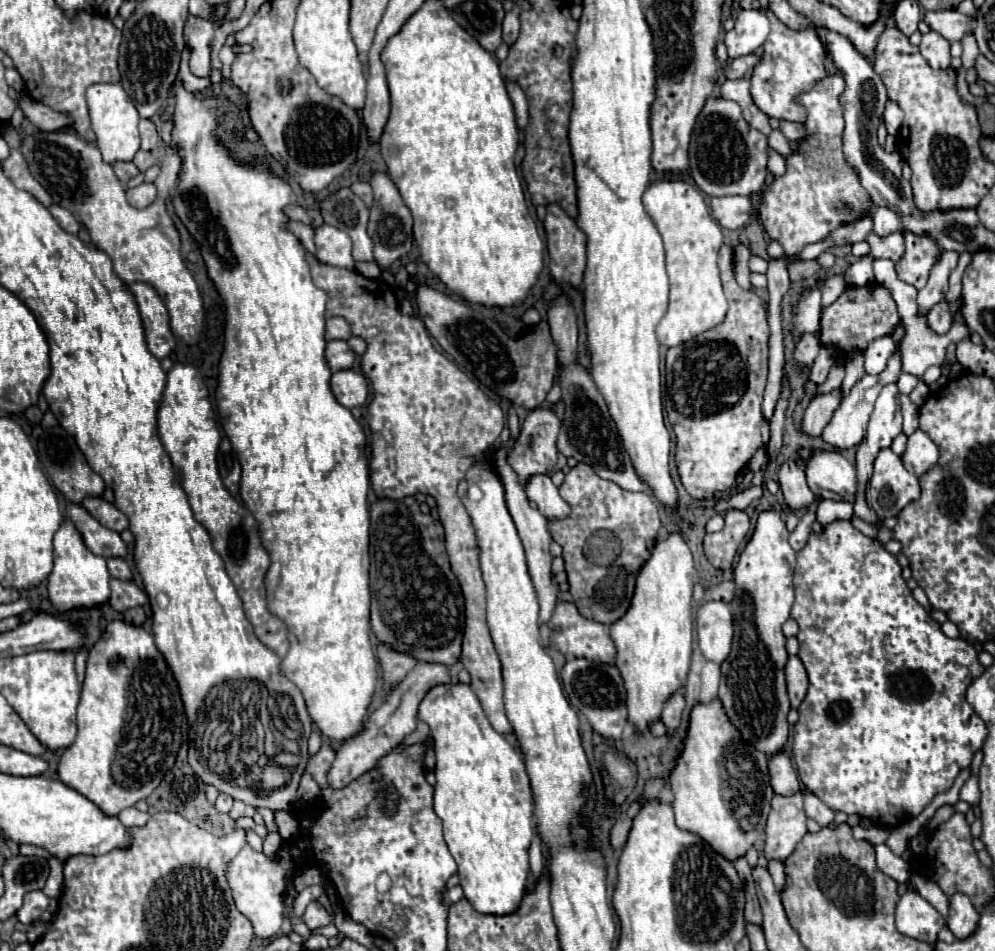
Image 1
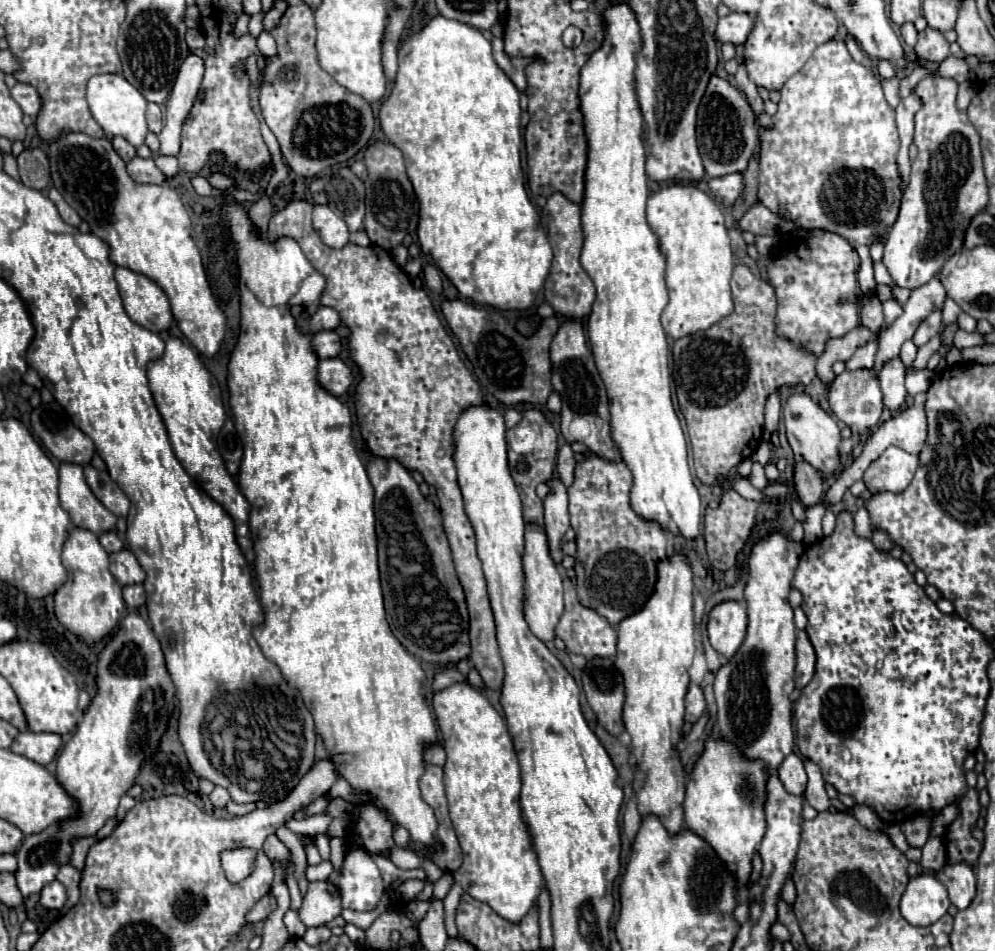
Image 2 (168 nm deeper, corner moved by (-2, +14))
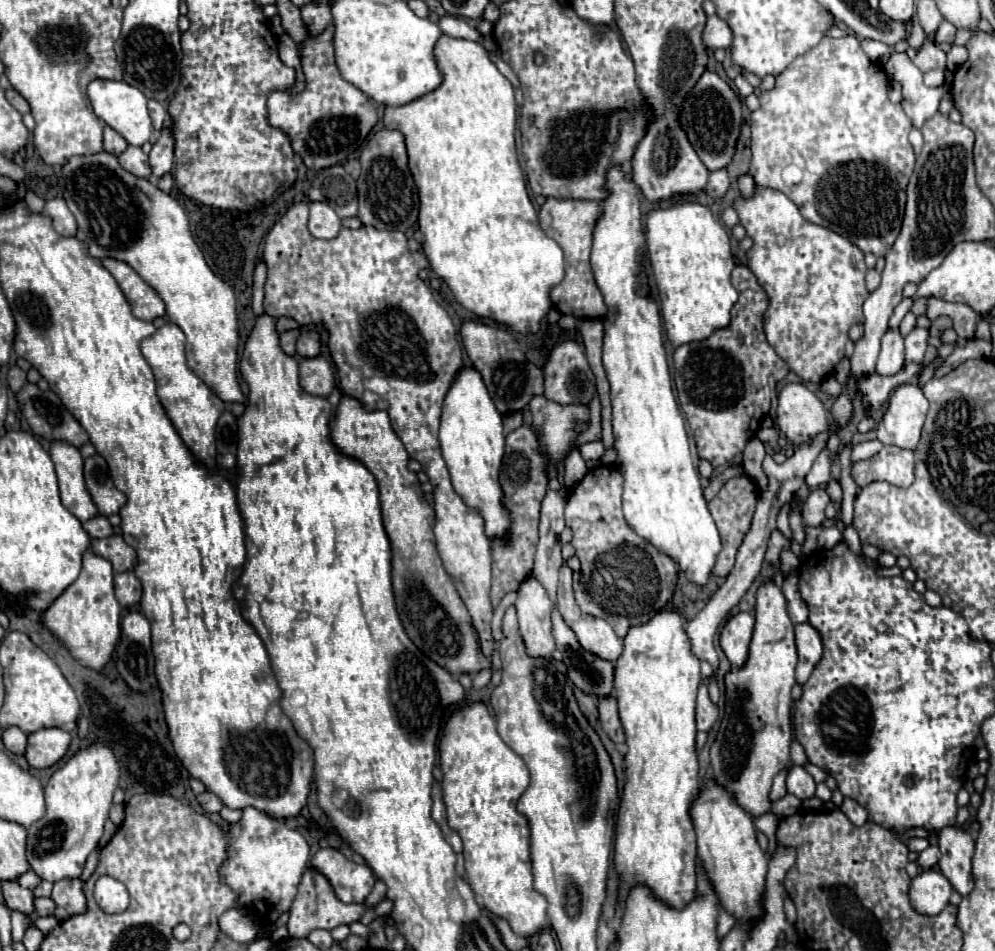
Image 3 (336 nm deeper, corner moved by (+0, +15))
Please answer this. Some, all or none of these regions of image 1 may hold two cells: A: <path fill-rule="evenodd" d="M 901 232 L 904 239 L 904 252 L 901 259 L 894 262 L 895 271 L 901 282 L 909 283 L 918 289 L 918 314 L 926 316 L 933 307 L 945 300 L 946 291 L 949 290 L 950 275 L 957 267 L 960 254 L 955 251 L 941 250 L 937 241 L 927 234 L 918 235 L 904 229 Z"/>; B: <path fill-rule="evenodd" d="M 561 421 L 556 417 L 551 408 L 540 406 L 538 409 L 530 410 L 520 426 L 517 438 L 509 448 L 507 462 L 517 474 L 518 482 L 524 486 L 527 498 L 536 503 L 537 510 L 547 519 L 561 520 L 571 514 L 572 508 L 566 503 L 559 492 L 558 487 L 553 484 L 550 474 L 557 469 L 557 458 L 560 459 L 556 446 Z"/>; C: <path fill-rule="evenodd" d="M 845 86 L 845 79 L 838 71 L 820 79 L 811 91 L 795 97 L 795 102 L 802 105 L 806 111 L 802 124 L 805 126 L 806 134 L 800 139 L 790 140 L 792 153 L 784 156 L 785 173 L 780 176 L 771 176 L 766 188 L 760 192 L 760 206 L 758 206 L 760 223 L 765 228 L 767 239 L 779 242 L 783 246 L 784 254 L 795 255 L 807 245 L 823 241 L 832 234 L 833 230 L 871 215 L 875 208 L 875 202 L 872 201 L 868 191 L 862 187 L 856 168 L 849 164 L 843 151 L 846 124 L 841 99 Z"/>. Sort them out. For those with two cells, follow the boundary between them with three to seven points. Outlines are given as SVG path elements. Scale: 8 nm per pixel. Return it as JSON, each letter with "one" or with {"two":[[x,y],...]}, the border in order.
{"A":{"two":[[942,250],[937,262],[928,275],[927,281],[918,290]]},"B":{"two":[[549,475],[545,473],[535,474],[525,486]]},"C":"one"}

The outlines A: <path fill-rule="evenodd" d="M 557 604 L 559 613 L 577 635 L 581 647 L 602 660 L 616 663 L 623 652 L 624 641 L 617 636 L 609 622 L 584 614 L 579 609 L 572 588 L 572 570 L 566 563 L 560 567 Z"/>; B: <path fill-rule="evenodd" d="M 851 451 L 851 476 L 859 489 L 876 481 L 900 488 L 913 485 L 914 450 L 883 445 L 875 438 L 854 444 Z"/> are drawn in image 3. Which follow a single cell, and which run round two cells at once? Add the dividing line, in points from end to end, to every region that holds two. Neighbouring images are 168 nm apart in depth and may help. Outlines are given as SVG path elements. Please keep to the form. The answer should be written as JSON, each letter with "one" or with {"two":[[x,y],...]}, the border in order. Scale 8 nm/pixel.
{"A":"one","B":{"two":[[884,445],[878,452],[865,459],[857,459],[852,465]]}}

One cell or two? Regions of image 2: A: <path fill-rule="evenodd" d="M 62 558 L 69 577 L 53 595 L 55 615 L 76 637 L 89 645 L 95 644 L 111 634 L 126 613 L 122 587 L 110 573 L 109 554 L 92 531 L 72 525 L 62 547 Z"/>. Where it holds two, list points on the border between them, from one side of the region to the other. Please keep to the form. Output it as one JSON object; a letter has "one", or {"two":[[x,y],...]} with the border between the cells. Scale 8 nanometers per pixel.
{"A":"one"}

